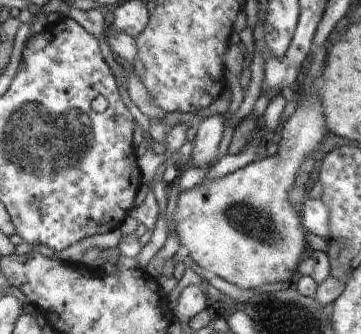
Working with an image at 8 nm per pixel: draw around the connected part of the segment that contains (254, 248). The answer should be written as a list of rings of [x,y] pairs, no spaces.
[[[318,91],[306,103],[297,103],[295,114],[283,125],[282,139],[273,157],[261,161],[252,161],[245,167],[226,175],[211,183],[195,186],[186,192],[180,192],[174,199],[170,217],[175,222],[175,229],[187,253],[198,266],[204,268],[206,274],[220,276],[222,280],[236,284],[240,288],[258,288],[262,284],[286,283],[296,276],[296,268],[300,260],[304,260],[306,250],[306,234],[302,230],[302,217],[298,207],[294,206],[290,194],[298,173],[304,162],[316,151],[322,142],[324,128],[324,111],[319,102]]]

